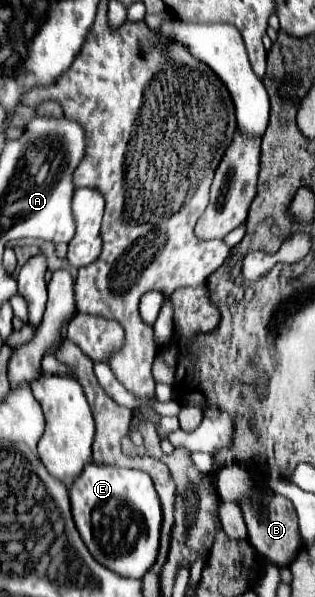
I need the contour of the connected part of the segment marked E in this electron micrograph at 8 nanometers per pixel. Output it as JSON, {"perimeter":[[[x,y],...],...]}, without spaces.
{"perimeter":[[[89,462],[73,480],[69,496],[73,520],[93,558],[119,576],[143,578],[157,560],[163,522],[161,502],[151,476],[143,470]]]}

